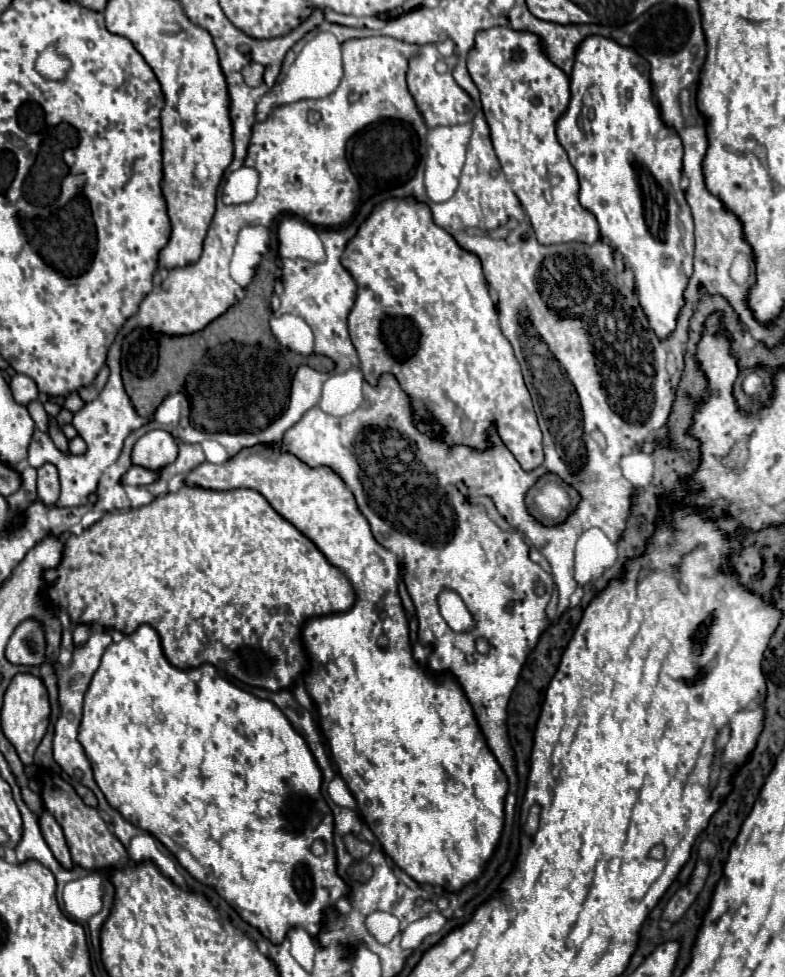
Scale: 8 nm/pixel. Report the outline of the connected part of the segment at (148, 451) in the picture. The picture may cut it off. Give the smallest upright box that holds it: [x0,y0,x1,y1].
[134,430,178,470]

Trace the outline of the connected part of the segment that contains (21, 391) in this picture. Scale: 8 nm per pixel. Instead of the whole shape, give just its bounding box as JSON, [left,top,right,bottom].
[10,374,38,406]

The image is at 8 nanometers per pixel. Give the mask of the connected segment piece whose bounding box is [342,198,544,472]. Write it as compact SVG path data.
M406 198L406 200L386 200L386 202L382 202L380 206L374 208L370 218L360 226L358 234L348 242L346 252L342 256L342 264L358 284L356 302L354 302L354 306L350 310L350 316L348 316L348 328L350 328L350 338L352 338L354 346L356 346L356 350L358 350L358 356L360 356L360 370L364 374L364 380L370 386L376 386L382 374L392 374L400 382L402 390L408 394L410 408L412 408L412 422L422 434L430 434L430 436L434 436L436 440L444 442L450 448L452 446L468 446L472 450L482 452L482 450L488 450L492 446L488 432L490 432L490 428L496 428L496 434L500 436L502 444L512 452L512 456L520 462L520 466L524 470L530 472L530 470L538 468L544 462L542 432L540 432L540 426L538 426L538 420L536 420L536 412L534 412L534 406L532 406L530 392L528 392L528 388L526 388L526 384L522 380L520 364L514 358L510 342L506 340L506 336L500 330L498 312L496 312L494 302L490 298L490 292L488 292L488 286L486 286L486 280L484 280L484 274L482 274L480 260L474 254L462 250L456 244L456 240L444 228L434 224L426 204L420 204L420 202L414 202L414 200Z

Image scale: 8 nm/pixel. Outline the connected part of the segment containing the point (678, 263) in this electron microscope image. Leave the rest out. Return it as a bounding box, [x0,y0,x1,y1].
[556,36,694,340]

